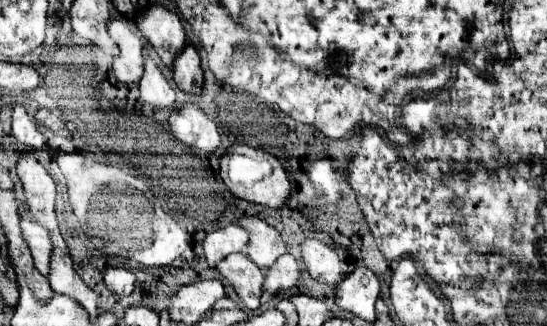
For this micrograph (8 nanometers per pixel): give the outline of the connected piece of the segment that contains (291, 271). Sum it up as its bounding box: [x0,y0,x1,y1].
[262,253,300,299]

